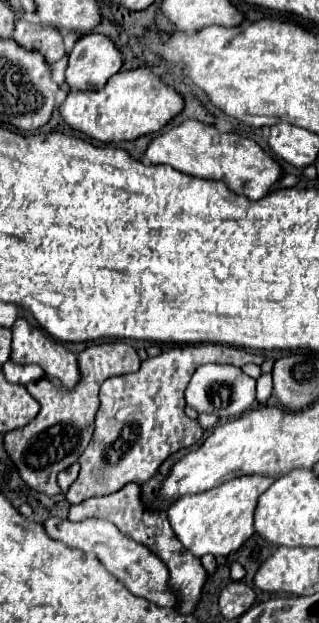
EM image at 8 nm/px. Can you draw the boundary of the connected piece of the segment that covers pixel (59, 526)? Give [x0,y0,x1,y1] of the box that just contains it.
[44,517,178,607]

